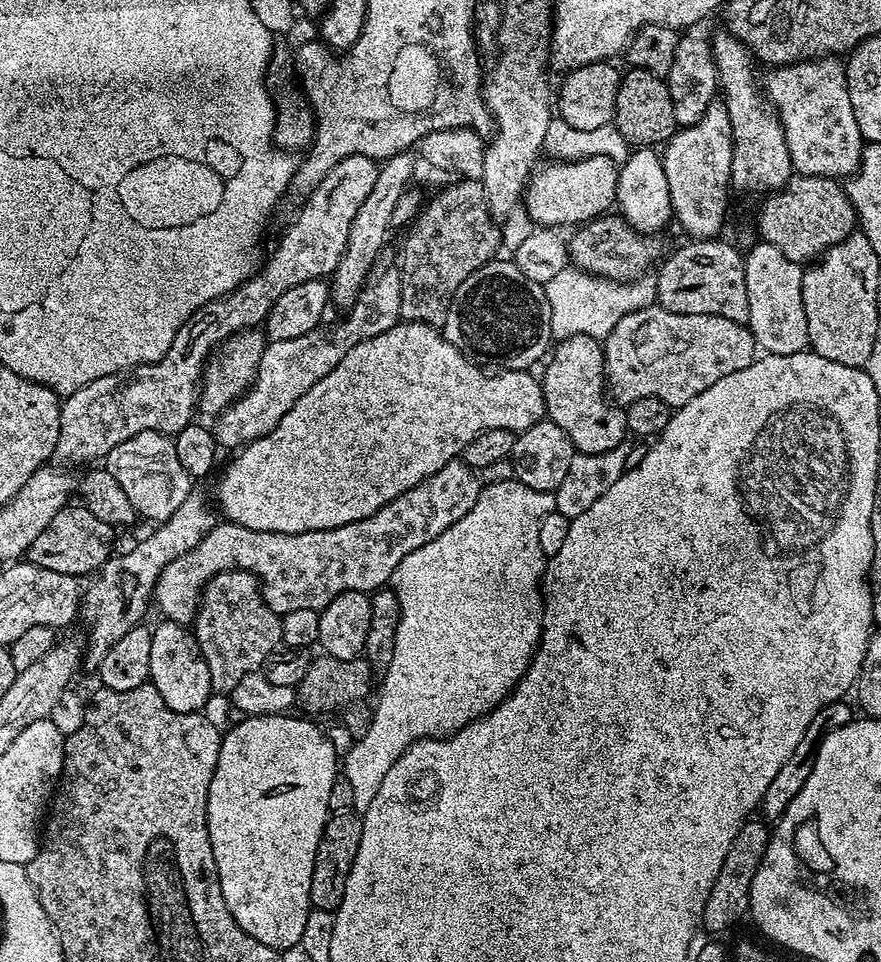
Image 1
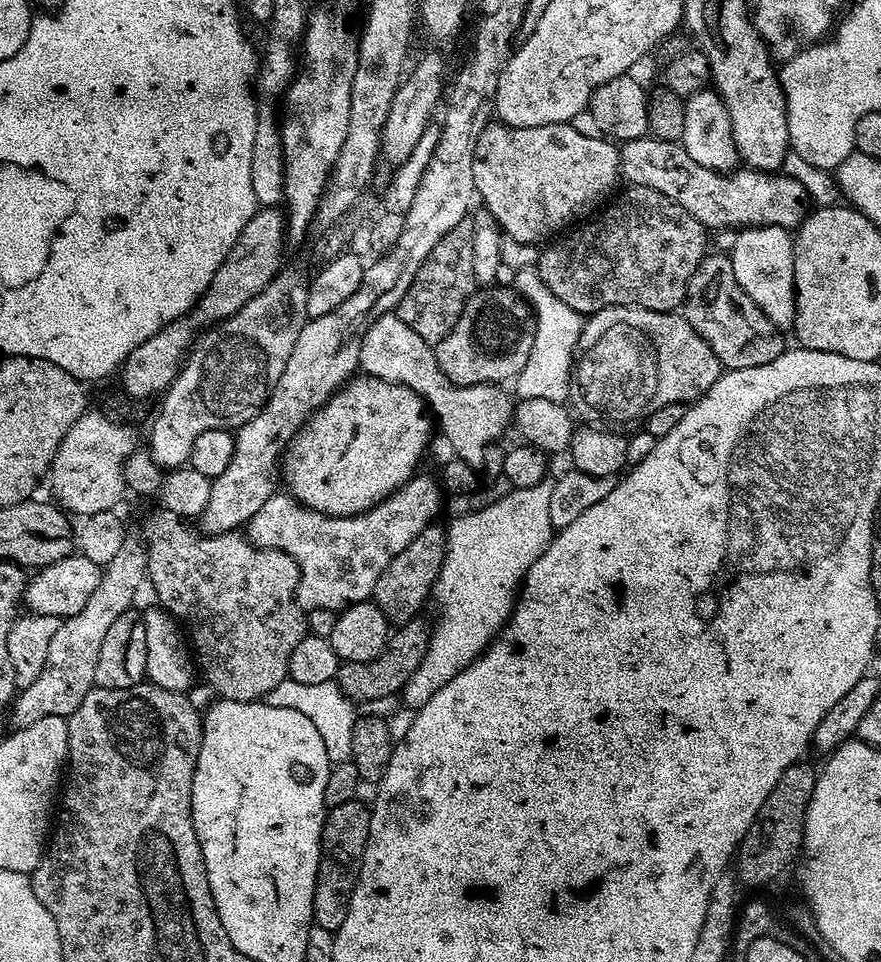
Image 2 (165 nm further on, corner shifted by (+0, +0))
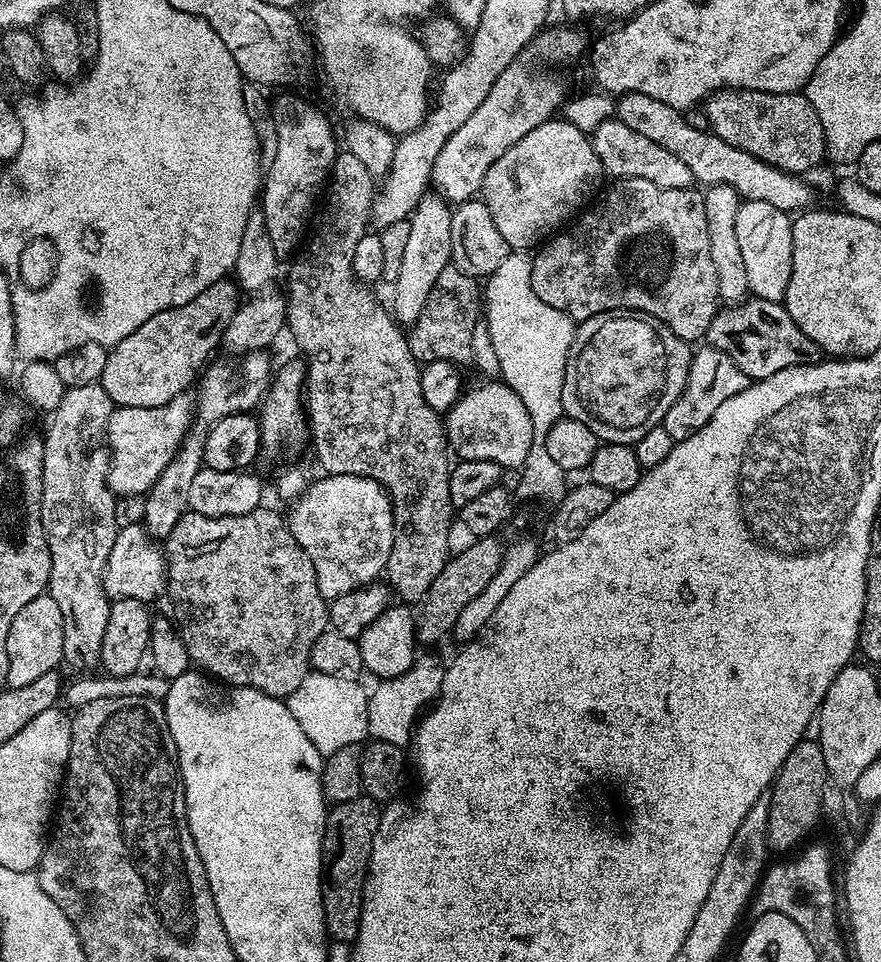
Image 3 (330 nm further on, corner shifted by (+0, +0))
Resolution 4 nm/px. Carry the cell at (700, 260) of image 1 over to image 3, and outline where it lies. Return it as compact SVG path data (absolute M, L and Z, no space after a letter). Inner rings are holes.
M748 298L721 307L714 322L710 322L706 340L711 347L722 350L722 354L733 359L734 366L738 366L738 370L752 382L770 378L770 374L778 374L778 370L790 366L819 364L822 359L819 346L798 330L798 322L790 318L783 303L775 300Z

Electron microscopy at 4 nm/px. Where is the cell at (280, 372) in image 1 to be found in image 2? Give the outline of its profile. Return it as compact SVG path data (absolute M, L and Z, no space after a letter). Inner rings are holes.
M396 312L386 313L368 327L362 356L362 368L367 375L404 384L421 396L438 425L439 435L441 432L448 439L459 459L479 465L484 459L484 451L493 447L507 428L513 427L514 400L503 392L505 389L501 385L462 386L450 382L438 366L435 347L418 338L418 334L414 334L414 330L410 330Z

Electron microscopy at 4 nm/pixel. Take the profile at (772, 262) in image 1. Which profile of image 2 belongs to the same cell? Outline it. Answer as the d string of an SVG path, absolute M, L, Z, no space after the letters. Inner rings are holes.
M758 226L757 228L745 228L735 233L736 241L732 244L730 255L734 266L734 278L738 278L738 286L754 298L754 306L774 322L774 326L781 330L792 328L796 317L796 287L794 286L794 250L792 249L793 237L789 229L778 226Z

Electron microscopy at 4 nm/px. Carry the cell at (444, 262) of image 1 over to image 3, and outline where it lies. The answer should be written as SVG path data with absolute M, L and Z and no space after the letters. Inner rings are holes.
M450 266L438 274L434 290L415 324L407 333L408 345L414 358L426 365L435 360L448 360L464 366L472 359L474 328L482 323L482 288L477 277L469 276L461 268Z

